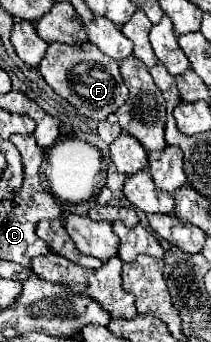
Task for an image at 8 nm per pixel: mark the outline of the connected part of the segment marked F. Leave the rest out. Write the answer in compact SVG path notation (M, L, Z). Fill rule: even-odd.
M88 41L82 45L50 43L40 63L40 75L54 93L64 97L80 115L92 121L106 121L106 117L116 113L128 95L128 87L120 77L118 63L106 59L106 55L102 55L100 49Z

